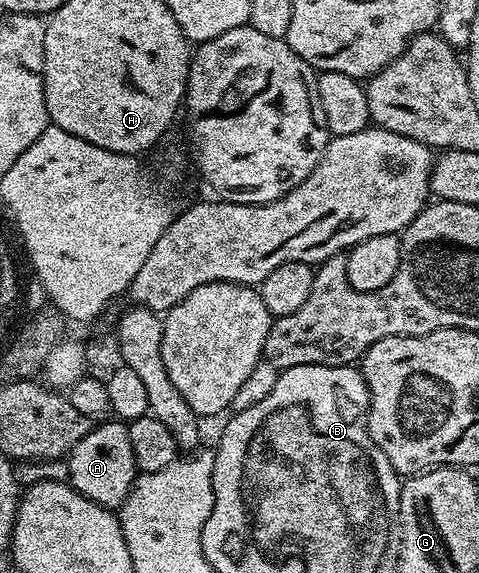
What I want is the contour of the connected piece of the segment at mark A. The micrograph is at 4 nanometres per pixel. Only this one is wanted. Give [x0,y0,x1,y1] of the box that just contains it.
[66,419,138,511]

